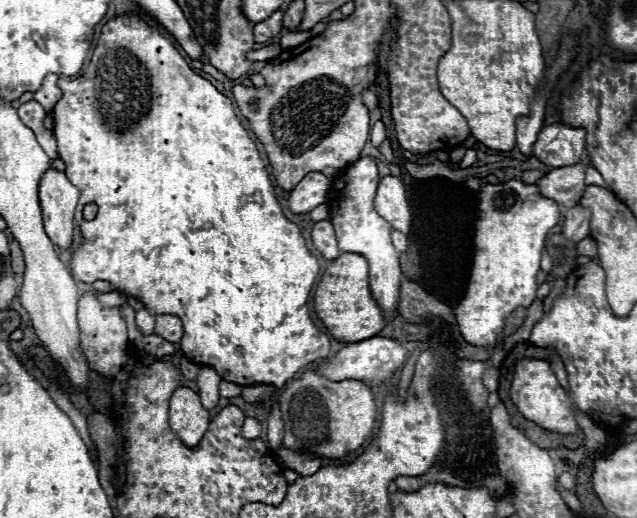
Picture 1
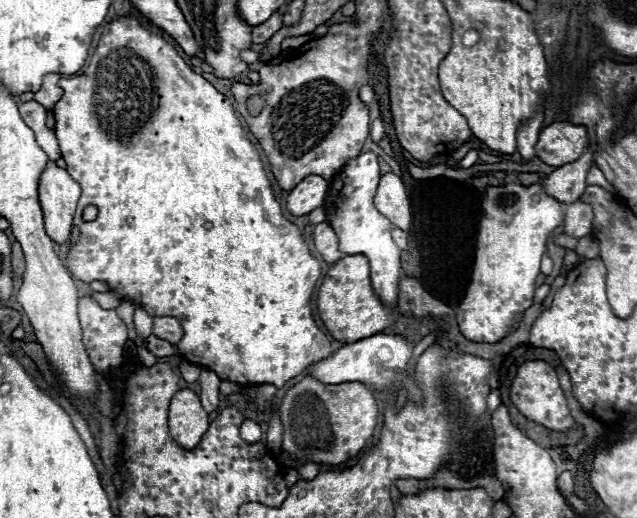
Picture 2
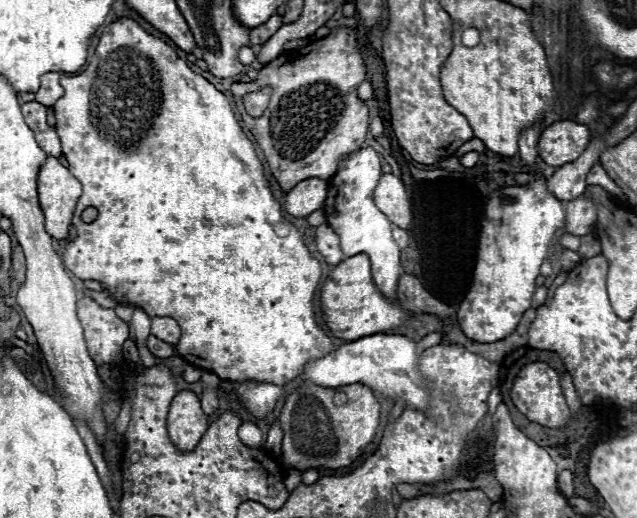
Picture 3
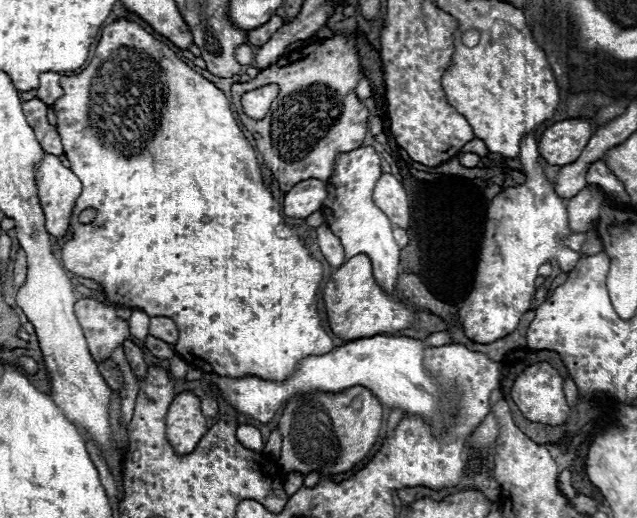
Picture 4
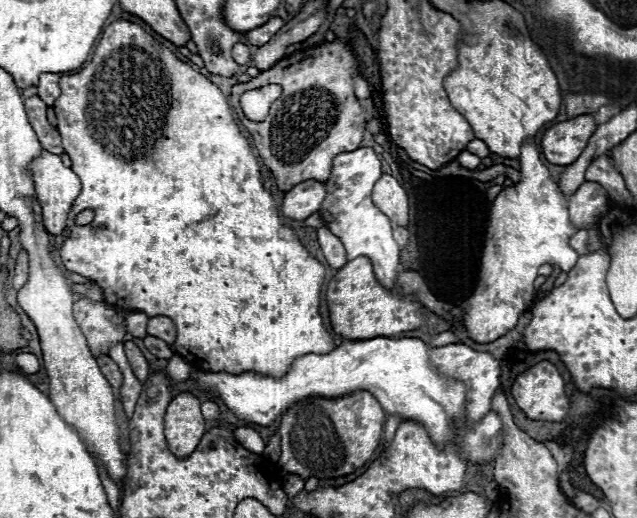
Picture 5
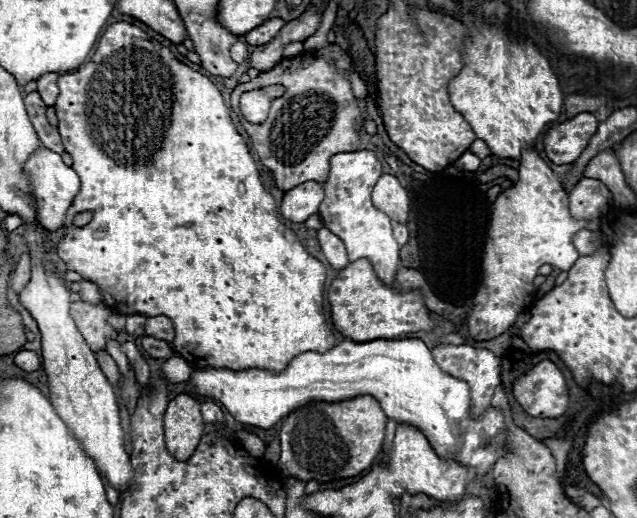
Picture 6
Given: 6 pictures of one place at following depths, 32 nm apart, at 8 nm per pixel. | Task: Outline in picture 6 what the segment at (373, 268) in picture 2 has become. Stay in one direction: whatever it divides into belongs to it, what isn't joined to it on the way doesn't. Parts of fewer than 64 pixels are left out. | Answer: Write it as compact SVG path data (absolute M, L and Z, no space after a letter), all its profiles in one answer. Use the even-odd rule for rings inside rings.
M356 150L332 156L330 166L330 178L324 184L326 196L320 204L320 216L324 226L346 244L350 260L368 258L374 266L376 276L386 286L392 286L400 262L400 246L392 236L392 220L384 212L380 212L370 200L372 186L382 174L380 160L374 156L372 150Z

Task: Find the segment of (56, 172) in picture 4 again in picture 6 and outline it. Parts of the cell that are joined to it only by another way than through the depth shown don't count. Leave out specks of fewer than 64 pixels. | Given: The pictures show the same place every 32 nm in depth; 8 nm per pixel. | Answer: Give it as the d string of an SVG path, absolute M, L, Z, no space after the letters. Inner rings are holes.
M40 146L40 150L36 150L36 154L32 154L32 158L28 158L28 162L24 164L24 172L30 176L32 196L36 198L38 218L40 218L42 226L50 232L58 232L64 226L66 212L68 212L72 200L80 192L80 178L76 176L76 172L70 166L66 166L62 162L60 154L48 150L44 146Z

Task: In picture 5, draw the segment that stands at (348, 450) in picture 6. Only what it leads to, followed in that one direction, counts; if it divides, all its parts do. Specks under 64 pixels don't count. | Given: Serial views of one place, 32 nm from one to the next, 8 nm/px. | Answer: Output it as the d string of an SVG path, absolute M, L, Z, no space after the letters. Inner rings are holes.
M356 390L340 398L304 398L292 404L280 420L282 456L278 466L284 474L298 474L302 478L318 476L320 480L354 474L374 456L382 438L382 426L384 410L366 390Z

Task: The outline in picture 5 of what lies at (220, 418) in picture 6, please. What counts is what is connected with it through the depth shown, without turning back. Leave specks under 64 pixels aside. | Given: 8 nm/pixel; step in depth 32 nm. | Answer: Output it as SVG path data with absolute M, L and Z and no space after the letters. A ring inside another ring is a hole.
M214 400L202 402L202 414L206 420L220 420L220 410L218 410L218 404Z

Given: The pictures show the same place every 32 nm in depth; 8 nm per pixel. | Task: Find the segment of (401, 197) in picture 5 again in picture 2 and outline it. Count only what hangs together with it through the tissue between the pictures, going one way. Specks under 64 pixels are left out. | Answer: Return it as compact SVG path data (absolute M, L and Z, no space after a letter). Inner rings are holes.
M384 174L380 178L374 206L382 216L386 216L396 228L408 232L410 222L412 222L412 212L408 204L408 196L404 190L404 184L398 176L394 174Z

